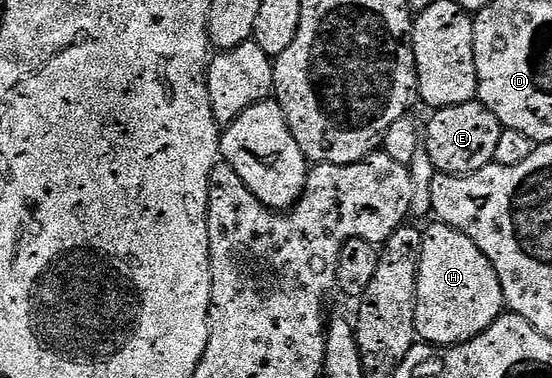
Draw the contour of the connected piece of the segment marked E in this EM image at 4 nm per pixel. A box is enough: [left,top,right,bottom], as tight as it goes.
[425,102,504,176]

